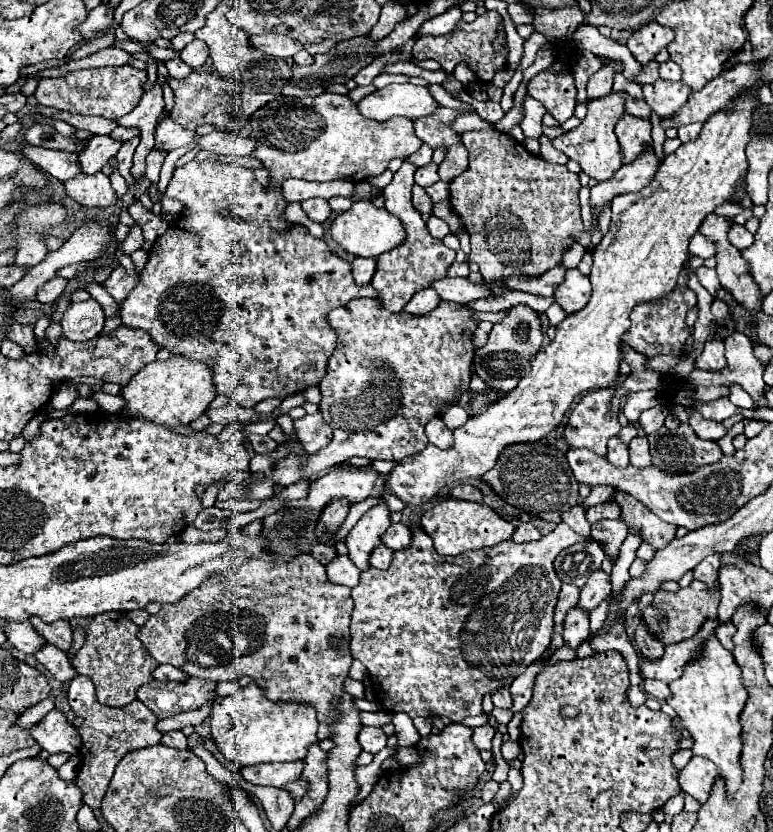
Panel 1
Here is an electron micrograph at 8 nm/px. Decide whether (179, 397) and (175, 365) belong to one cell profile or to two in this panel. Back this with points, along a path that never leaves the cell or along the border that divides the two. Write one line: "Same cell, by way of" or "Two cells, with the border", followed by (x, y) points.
Same cell, by way of (175, 381)

